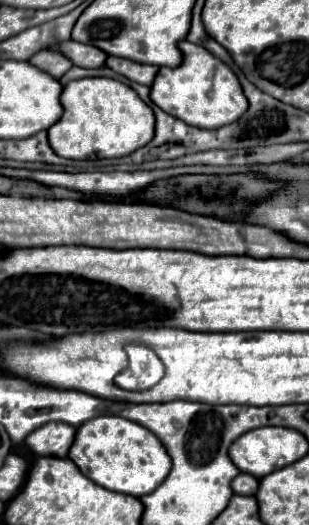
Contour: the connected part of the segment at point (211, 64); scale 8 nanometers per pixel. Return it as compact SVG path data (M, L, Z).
M179 41L179 49L183 53L183 63L175 69L159 69L149 95L151 101L169 115L199 129L217 129L237 121L247 111L247 99L235 73L201 45Z

